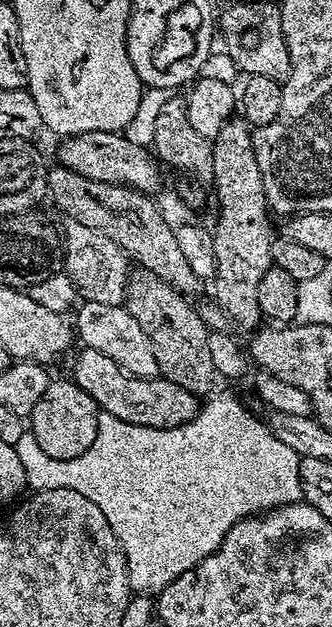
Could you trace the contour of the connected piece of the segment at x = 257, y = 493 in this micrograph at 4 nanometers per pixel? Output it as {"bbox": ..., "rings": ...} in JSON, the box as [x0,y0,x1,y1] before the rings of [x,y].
{"bbox":[22,392,302,594],"rings":[[[222,392],[219,396],[216,395],[211,395],[201,405],[198,415],[189,424],[181,424],[179,428],[149,428],[139,424],[129,424],[123,420],[116,422],[112,416],[99,415],[98,433],[92,446],[83,456],[77,456],[74,460],[51,460],[49,458],[29,460],[26,458],[22,461],[22,474],[31,489],[43,492],[57,488],[76,490],[80,494],[84,494],[84,498],[96,502],[96,506],[100,506],[104,518],[108,518],[118,543],[122,545],[131,573],[146,572],[146,584],[151,588],[151,593],[157,594],[166,585],[171,584],[177,576],[193,573],[203,560],[207,560],[209,556],[222,548],[235,525],[241,524],[243,520],[253,517],[255,514],[265,514],[275,508],[281,508],[283,504],[296,504],[302,500],[302,483],[298,473],[299,455],[272,431],[269,423],[268,425],[261,424],[232,393]]]}

